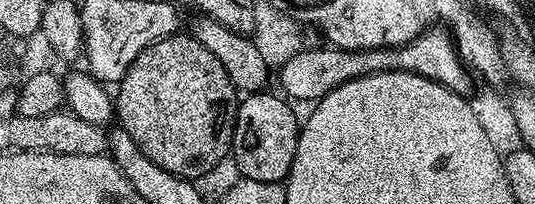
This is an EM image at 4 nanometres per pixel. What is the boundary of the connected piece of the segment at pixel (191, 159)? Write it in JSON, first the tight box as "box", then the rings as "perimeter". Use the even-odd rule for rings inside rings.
{"box":[116,33,240,179],"perimeter":[[[184,33],[155,41],[128,67],[116,85],[116,121],[156,167],[197,179],[231,152],[240,93],[216,55]]]}

